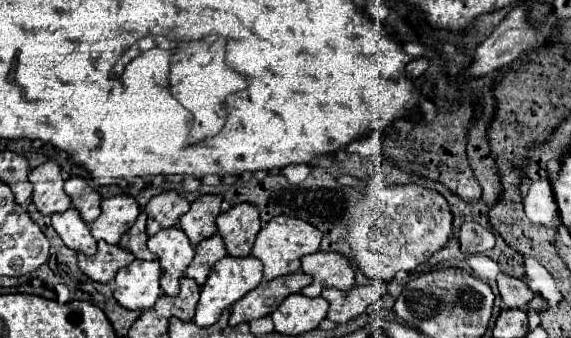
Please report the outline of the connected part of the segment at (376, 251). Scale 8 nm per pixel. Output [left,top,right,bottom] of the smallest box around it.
[349,185,453,281]

